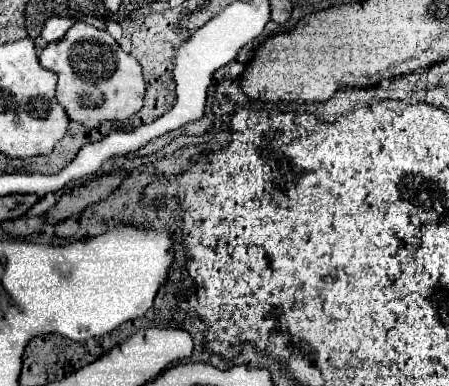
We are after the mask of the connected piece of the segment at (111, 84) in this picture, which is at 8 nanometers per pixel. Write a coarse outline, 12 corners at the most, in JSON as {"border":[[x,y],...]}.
{"border":[[77,22],[43,48],[57,102],[93,130],[143,108],[141,66]]}

